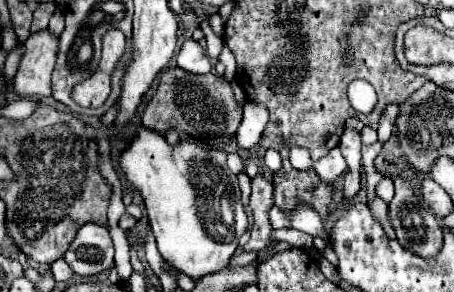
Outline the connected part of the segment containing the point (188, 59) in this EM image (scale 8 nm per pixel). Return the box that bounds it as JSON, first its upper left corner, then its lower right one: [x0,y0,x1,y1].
[176,39,212,75]

